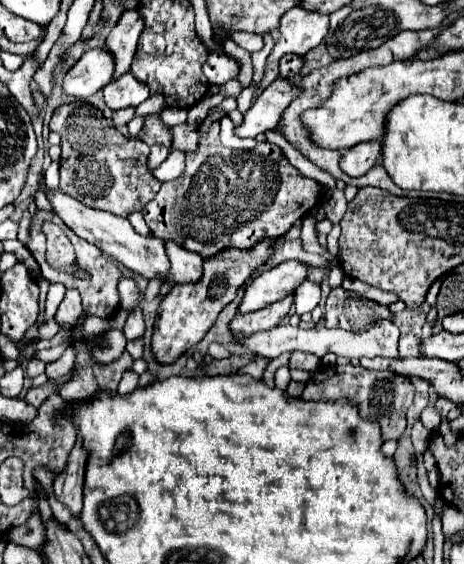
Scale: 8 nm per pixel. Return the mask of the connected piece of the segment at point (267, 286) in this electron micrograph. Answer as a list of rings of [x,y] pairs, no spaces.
[[[295,259],[283,261],[277,267],[263,271],[253,283],[247,287],[245,297],[239,305],[241,313],[257,311],[265,305],[285,299],[287,295],[295,293],[295,289],[307,279],[307,265]]]

